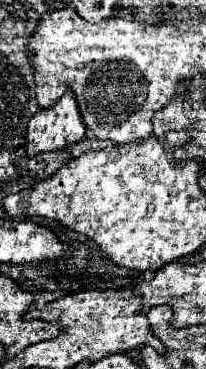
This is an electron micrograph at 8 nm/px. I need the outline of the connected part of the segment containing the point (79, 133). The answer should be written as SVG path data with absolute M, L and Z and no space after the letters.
M66 91L52 107L40 109L28 123L26 153L34 157L44 151L68 147L86 137L86 125L72 91Z

